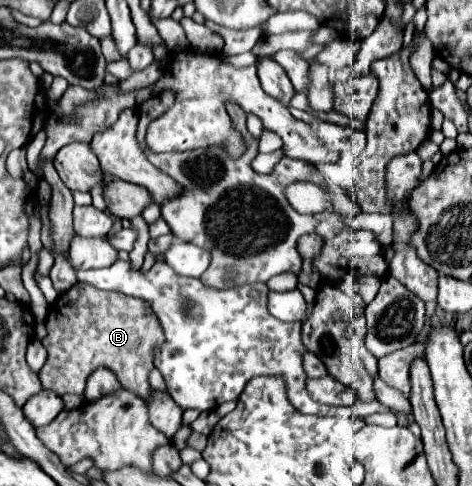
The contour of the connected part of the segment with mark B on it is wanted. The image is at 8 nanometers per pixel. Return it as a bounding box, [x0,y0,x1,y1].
[38,281,162,399]

